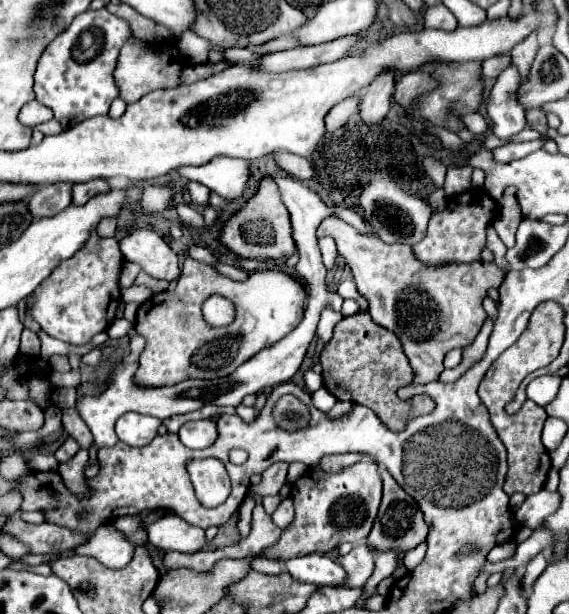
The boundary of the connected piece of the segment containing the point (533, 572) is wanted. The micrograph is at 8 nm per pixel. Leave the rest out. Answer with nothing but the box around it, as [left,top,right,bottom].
[524,553,548,593]

